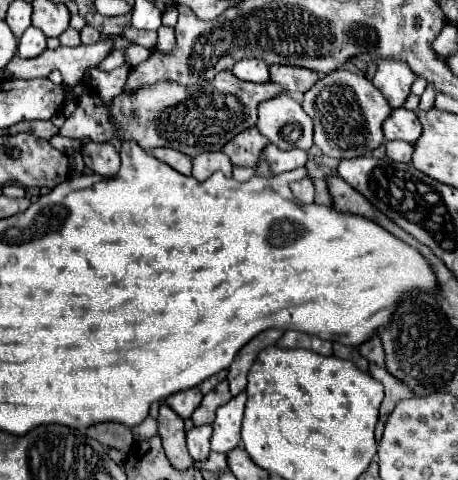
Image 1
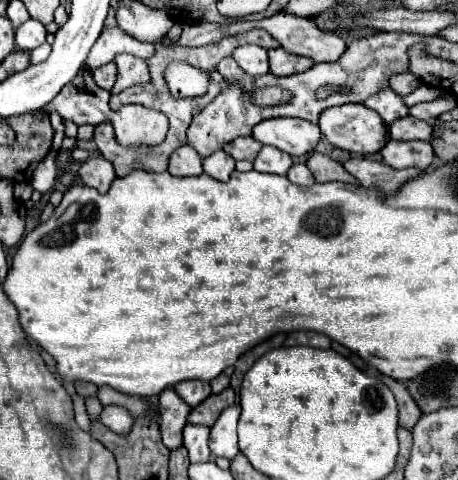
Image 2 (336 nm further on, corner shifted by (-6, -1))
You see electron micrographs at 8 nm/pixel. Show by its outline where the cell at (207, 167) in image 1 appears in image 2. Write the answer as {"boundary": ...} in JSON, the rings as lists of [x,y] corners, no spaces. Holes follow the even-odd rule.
{"boundary":[[[219,150],[219,152],[203,158],[203,170],[211,178],[227,182],[229,176],[231,176],[231,172],[235,170],[235,160],[227,152]]]}

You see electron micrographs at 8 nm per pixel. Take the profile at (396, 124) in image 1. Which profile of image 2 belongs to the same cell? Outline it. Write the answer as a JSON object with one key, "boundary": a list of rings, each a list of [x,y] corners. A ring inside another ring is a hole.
{"boundary":[[[405,116],[389,126],[389,136],[393,140],[431,140],[431,124]]]}

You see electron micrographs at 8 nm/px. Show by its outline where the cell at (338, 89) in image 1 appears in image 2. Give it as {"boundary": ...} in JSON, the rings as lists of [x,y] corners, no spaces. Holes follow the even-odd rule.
{"boundary":[[[343,104],[343,106],[335,106],[335,108],[325,110],[323,116],[319,118],[319,128],[333,146],[343,148],[343,150],[353,152],[353,154],[379,152],[389,140],[387,128],[385,128],[383,120],[379,118],[379,114],[365,108],[363,104]]]}

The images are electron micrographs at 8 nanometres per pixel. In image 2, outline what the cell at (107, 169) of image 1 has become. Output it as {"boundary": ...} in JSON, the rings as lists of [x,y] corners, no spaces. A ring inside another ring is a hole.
{"boundary":[[[97,156],[97,158],[89,158],[87,162],[81,164],[79,178],[85,186],[91,186],[103,194],[109,190],[111,182],[115,180],[115,170],[109,160],[105,160],[103,156]]]}

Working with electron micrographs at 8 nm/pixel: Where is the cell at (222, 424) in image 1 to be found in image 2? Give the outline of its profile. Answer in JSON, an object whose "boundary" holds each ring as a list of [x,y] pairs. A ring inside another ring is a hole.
{"boundary":[[[237,404],[229,406],[221,412],[217,422],[213,424],[211,438],[209,438],[209,448],[211,448],[213,456],[233,460],[239,454],[239,448],[237,448],[237,420],[239,420],[239,414],[241,414],[241,408]]]}

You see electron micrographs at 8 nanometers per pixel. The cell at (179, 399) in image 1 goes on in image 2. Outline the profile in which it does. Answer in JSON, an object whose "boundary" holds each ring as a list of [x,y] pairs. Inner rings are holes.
{"boundary":[[[185,380],[185,382],[175,384],[175,392],[191,408],[195,408],[197,404],[201,404],[211,394],[211,386],[209,386],[209,382],[203,382],[203,380]]]}

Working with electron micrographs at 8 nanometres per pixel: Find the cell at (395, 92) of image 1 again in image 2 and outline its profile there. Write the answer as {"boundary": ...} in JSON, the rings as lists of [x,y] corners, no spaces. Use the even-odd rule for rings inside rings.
{"boundary":[[[385,88],[381,92],[377,92],[375,96],[369,96],[365,102],[363,102],[367,108],[375,110],[385,124],[391,124],[399,118],[405,118],[409,114],[409,108],[405,106],[403,98],[399,94],[395,94],[391,88]]]}

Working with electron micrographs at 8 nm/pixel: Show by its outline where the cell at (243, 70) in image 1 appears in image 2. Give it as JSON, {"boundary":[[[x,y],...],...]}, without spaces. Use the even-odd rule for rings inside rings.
{"boundary":[[[245,44],[239,46],[233,52],[233,60],[251,76],[261,76],[269,72],[269,62],[267,62],[267,50],[253,46],[253,44]]]}

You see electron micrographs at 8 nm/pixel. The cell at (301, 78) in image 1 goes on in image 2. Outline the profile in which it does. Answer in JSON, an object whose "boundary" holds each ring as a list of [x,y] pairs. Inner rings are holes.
{"boundary":[[[273,48],[267,54],[269,54],[271,74],[275,74],[275,76],[291,76],[297,72],[305,72],[315,64],[311,58],[289,54],[283,48]]]}

